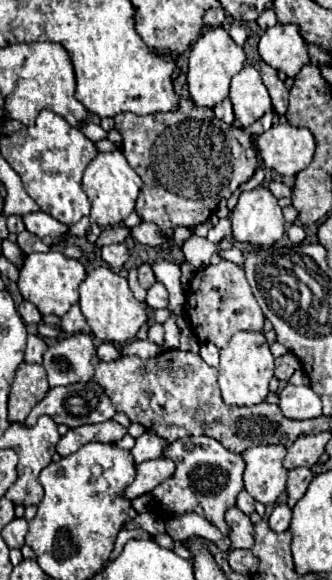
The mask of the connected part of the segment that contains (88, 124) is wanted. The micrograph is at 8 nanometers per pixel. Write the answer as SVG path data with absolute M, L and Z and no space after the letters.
M86 120L86 122L82 122L82 132L84 132L84 136L86 138L90 138L92 142L98 142L98 140L102 140L102 138L106 138L106 134L108 132L104 132L102 128L100 128L100 124L94 124L92 120Z

